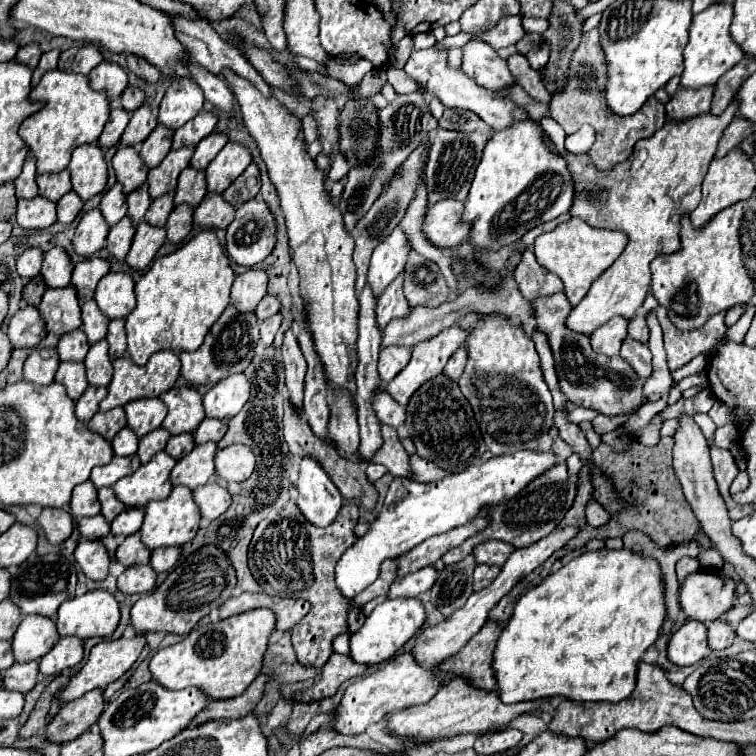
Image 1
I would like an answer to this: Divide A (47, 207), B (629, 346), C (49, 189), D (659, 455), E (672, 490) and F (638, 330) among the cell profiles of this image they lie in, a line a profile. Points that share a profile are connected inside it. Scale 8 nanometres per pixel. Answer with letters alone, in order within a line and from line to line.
A
B
C
D E
F

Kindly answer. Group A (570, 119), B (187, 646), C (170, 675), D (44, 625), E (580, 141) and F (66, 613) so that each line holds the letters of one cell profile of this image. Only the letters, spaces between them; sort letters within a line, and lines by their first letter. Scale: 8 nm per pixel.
A
B C
D
E
F

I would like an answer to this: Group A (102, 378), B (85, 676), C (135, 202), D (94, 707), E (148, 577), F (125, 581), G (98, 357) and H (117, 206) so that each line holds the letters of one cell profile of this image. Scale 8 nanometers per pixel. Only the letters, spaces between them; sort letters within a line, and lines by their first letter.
A G
B
C
D
E F
H

